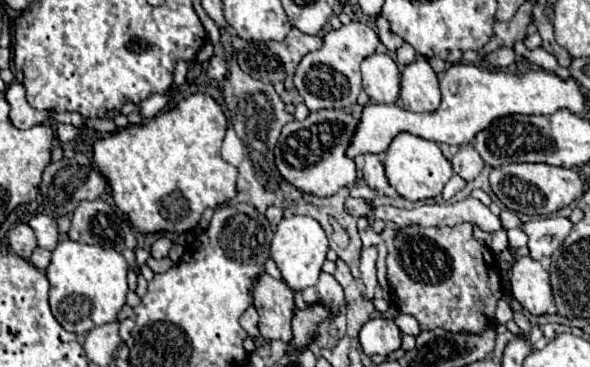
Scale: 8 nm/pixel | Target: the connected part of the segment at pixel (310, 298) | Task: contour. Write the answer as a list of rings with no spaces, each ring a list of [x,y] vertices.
[[[322,272],[320,280],[316,286],[310,286],[306,290],[302,290],[304,302],[310,304],[326,304],[330,308],[330,318],[334,318],[340,308],[344,306],[344,290],[342,286],[336,282],[336,278],[332,274]]]

